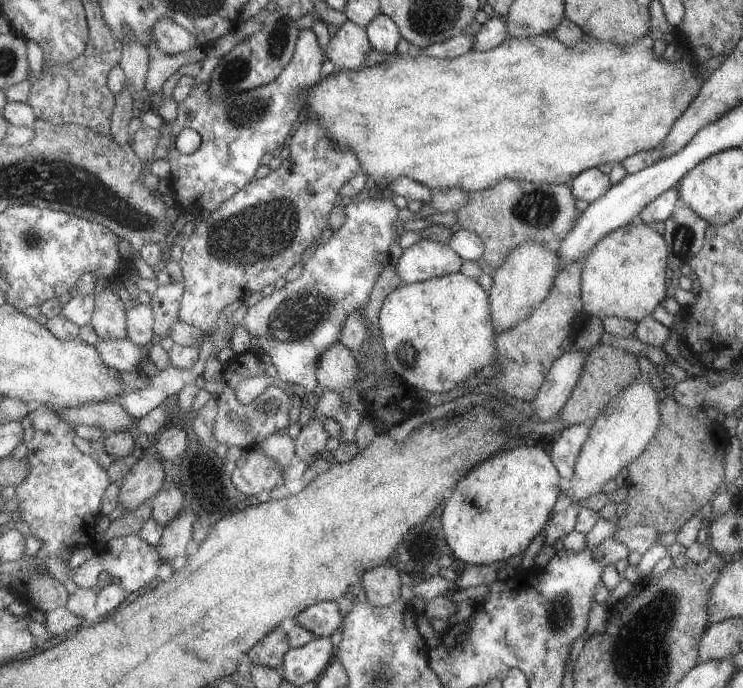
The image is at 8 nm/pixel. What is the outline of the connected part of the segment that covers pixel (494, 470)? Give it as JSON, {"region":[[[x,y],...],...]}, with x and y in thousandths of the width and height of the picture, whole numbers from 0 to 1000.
{"region":[[[704,644],[688,654],[670,656],[634,680],[616,701],[608,721],[598,733],[598,747],[594,746],[594,766],[615,821],[649,823],[676,814],[686,815],[704,807],[717,782],[734,767],[735,759],[742,753],[740,744],[744,744],[744,735],[756,714],[755,699],[742,663],[729,650]]]}

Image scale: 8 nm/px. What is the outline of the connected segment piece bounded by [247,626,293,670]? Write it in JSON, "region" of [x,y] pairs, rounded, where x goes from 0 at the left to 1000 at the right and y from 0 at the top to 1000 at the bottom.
{"region":[[[371,911],[361,924],[357,924],[339,946],[332,959],[345,967],[358,967],[378,974],[385,952],[394,945],[389,920],[381,911]]]}

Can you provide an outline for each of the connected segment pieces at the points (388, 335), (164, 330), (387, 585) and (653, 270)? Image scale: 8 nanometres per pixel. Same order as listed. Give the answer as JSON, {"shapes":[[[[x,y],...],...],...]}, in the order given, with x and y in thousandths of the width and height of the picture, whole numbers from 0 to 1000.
{"shapes":[[[[619,394],[532,419],[517,435],[506,472],[514,483],[518,520],[530,544],[549,560],[576,570],[603,570],[653,532],[665,531],[666,523],[673,520],[658,430],[642,407]]],[[[227,378],[210,403],[215,416],[202,439],[209,448],[210,485],[219,493],[229,485],[231,472],[242,465],[252,407],[244,379],[231,378]]],[[[522,820],[507,823],[491,831],[486,868],[499,879],[518,882],[540,868],[541,850],[536,827]]],[[[851,323],[825,334],[810,344],[797,360],[785,381],[782,392],[782,438],[785,449],[797,459],[829,461],[847,467],[861,468],[864,462],[880,455],[880,448],[896,433],[896,388],[900,362],[894,344],[879,327],[852,326]]]]}

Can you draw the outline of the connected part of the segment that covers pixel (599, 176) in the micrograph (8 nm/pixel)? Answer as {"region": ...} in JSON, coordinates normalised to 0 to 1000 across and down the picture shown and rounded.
{"region":[[[802,243],[781,250],[767,267],[771,286],[778,291],[789,291],[793,297],[803,292],[822,270],[818,254]]]}

